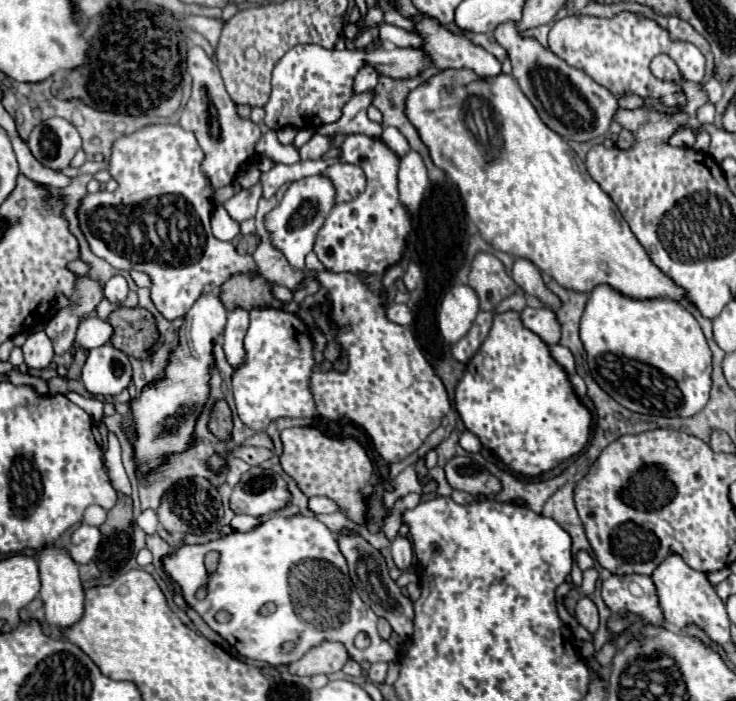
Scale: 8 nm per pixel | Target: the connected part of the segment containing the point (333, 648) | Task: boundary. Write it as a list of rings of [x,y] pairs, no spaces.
[[[324,640],[324,644],[318,644],[316,648],[308,650],[300,660],[292,662],[288,668],[296,676],[332,674],[332,672],[342,670],[346,660],[348,660],[348,652],[344,644]]]

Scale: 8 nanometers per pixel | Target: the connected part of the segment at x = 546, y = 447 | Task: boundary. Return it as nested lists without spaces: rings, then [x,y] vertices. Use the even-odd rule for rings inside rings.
[[[504,312],[494,318],[494,326],[478,354],[480,356],[474,356],[468,362],[464,376],[456,386],[456,410],[464,426],[480,438],[484,448],[494,450],[510,470],[522,476],[540,476],[584,450],[592,416],[576,398],[566,372],[554,362],[548,346],[522,326],[518,312]]]

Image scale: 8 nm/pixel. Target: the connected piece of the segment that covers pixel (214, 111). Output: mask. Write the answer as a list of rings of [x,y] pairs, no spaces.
[[[192,46],[188,50],[188,72],[192,76],[192,94],[182,110],[180,126],[196,134],[196,140],[204,152],[202,172],[208,178],[210,188],[218,190],[222,186],[232,184],[242,166],[250,164],[256,158],[256,144],[262,132],[258,124],[254,124],[252,120],[244,120],[236,112],[236,104],[228,96],[216,64],[198,46]]]

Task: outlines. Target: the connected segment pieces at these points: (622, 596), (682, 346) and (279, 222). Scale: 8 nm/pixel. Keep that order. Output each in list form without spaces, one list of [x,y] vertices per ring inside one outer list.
[[[616,576],[602,580],[602,598],[612,614],[634,612],[650,624],[664,624],[662,610],[652,580],[648,576]]]
[[[598,284],[580,318],[580,340],[592,378],[620,406],[648,416],[694,416],[704,408],[712,384],[712,352],[696,318],[672,298],[634,300],[608,284]]]
[[[316,174],[316,176],[308,176],[292,182],[284,192],[284,198],[280,200],[280,204],[274,206],[264,216],[264,226],[270,234],[272,246],[278,248],[294,268],[304,270],[304,258],[312,250],[318,230],[322,228],[324,220],[328,218],[328,212],[334,206],[336,206],[336,188],[332,180],[328,180],[324,174]]]

